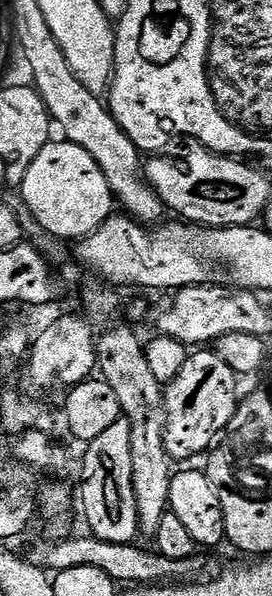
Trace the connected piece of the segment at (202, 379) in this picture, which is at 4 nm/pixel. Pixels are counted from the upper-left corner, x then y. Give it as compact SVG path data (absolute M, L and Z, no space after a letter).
M195 350L188 355L185 366L181 366L181 374L177 374L177 378L173 378L173 382L165 388L164 444L172 461L191 460L199 455L202 457L214 445L211 443L218 438L219 432L228 431L235 411L239 409L241 391L238 383L240 381L235 372L213 350Z

